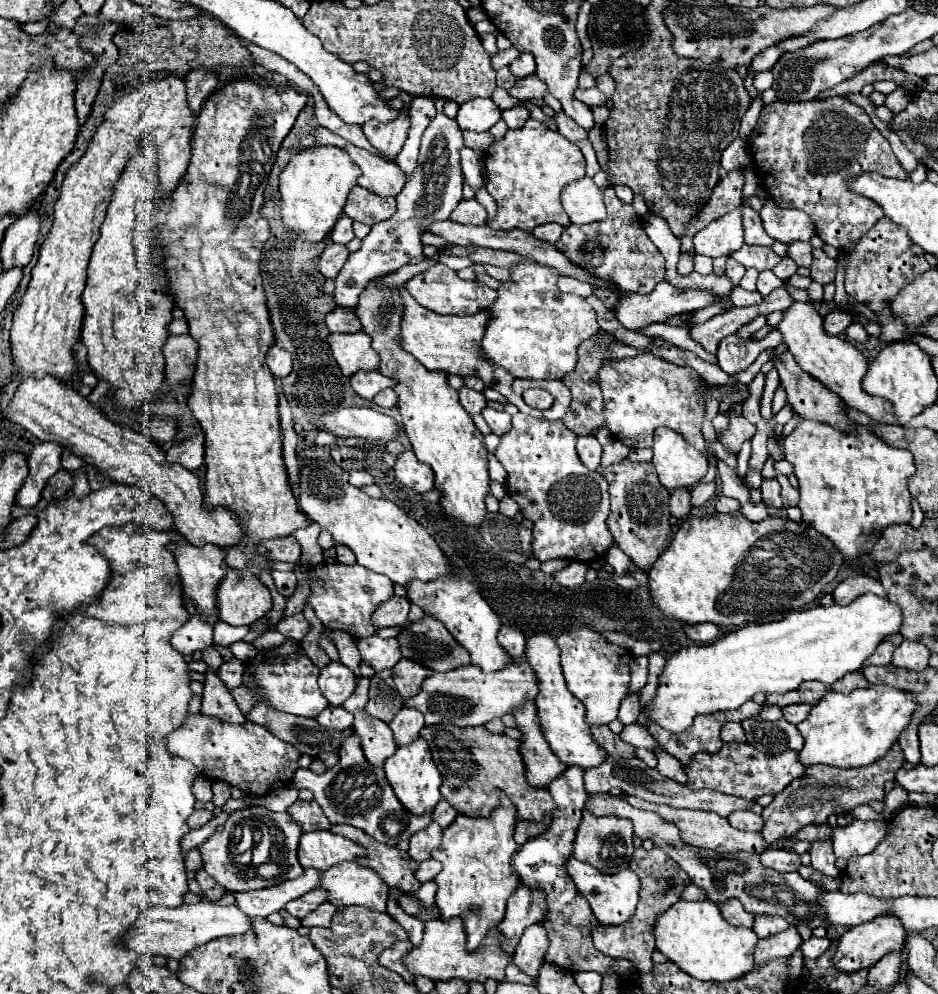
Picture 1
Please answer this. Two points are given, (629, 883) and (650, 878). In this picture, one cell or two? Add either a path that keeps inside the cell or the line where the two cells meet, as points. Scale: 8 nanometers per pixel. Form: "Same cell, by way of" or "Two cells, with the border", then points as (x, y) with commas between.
Two cells, with the border (600, 923), (607, 926), (618, 926), (619, 924), (627, 923), (627, 920), (634, 916), (638, 904), (640, 880), (637, 874), (629, 869)

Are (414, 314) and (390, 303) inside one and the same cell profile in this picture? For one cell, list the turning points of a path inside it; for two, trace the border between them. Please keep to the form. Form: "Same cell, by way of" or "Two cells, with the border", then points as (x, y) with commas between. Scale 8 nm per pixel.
Two cells, with the border (399, 287), (400, 295), (404, 302), (400, 329), (400, 343), (403, 350), (412, 354), (427, 370), (445, 371), (448, 375)

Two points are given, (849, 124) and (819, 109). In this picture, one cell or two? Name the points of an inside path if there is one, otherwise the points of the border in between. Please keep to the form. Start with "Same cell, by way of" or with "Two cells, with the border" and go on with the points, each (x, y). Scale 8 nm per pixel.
Same cell, by way of (834, 115)

